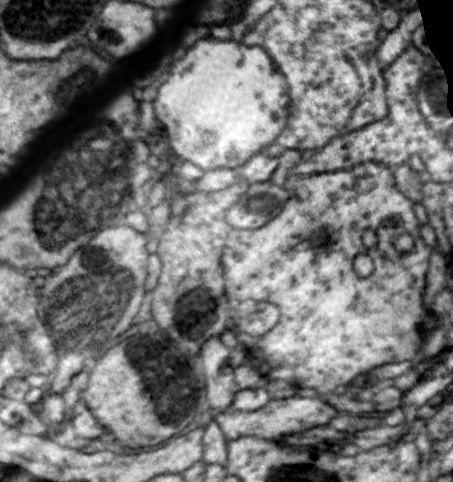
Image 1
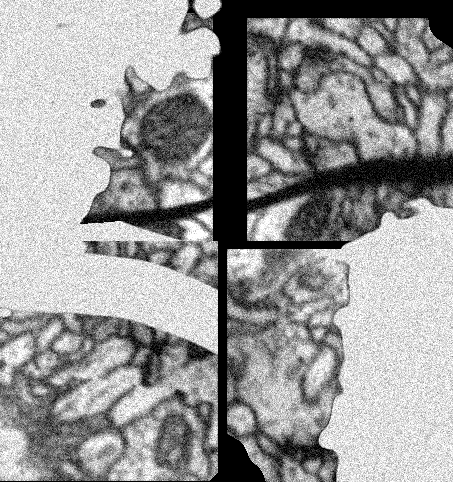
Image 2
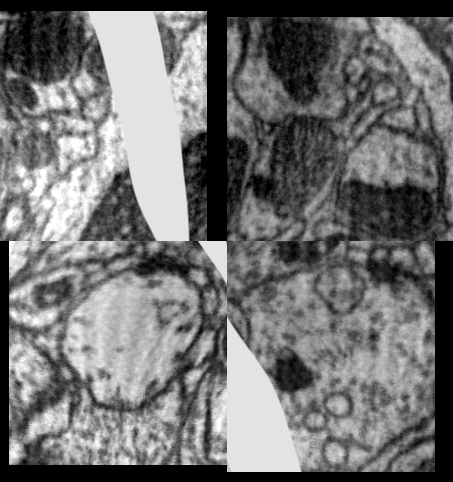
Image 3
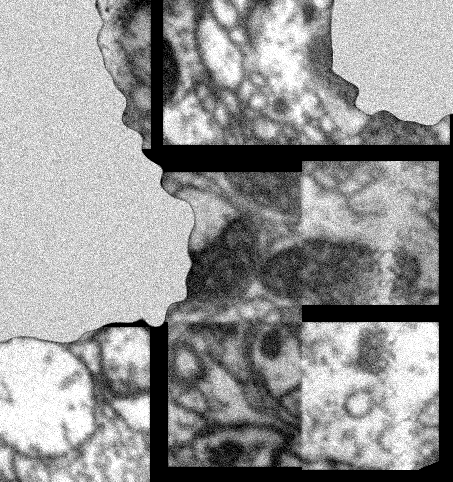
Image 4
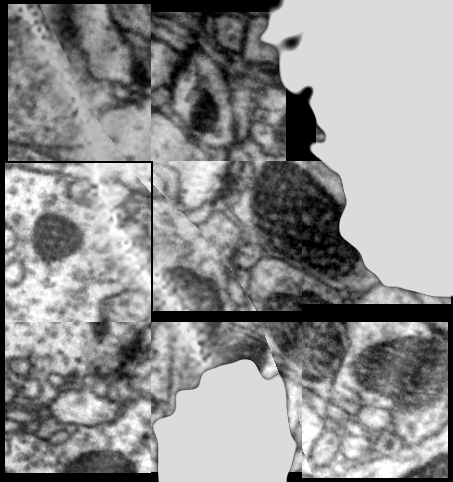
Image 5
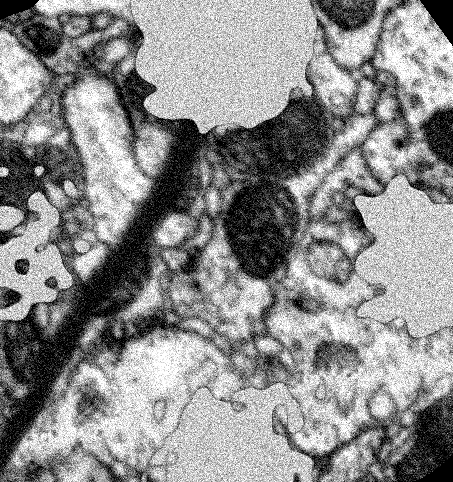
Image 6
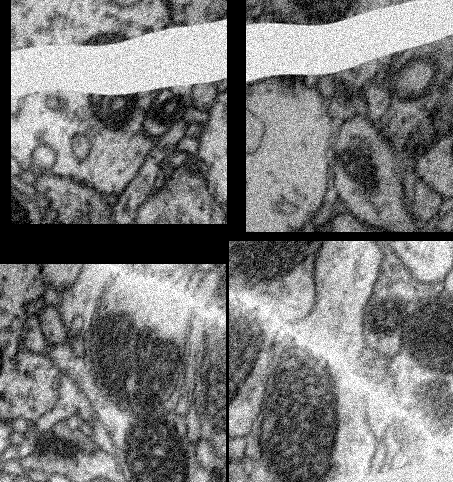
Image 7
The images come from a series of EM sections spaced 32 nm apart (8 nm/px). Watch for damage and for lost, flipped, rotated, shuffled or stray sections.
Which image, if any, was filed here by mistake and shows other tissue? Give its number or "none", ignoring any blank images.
2

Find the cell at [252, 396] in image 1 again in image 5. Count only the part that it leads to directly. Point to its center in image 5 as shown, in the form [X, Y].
[121, 389]

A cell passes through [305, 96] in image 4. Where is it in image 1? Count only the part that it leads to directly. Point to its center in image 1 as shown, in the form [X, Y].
[16, 387]

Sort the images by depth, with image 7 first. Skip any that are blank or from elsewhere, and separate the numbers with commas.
7, 6, 5, 4, 3, 1

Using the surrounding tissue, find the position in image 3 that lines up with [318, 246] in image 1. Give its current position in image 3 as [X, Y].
[297, 369]

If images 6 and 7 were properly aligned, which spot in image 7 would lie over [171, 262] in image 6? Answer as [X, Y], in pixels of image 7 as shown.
[240, 450]

